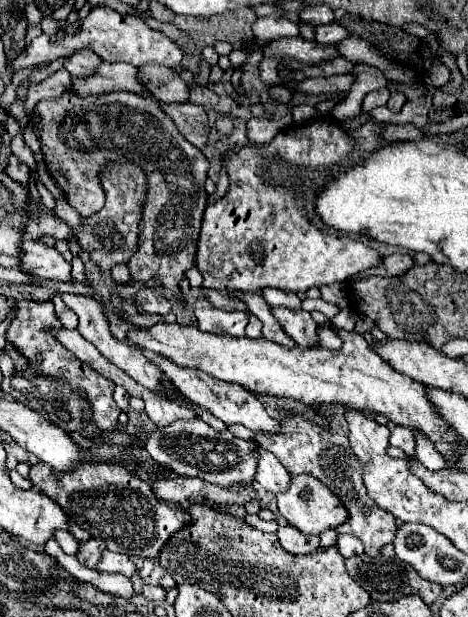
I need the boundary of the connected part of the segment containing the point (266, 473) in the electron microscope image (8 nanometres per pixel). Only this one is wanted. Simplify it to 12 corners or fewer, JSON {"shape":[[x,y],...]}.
{"shape":[[263,448],[255,482],[273,494],[289,488],[291,474]]}

